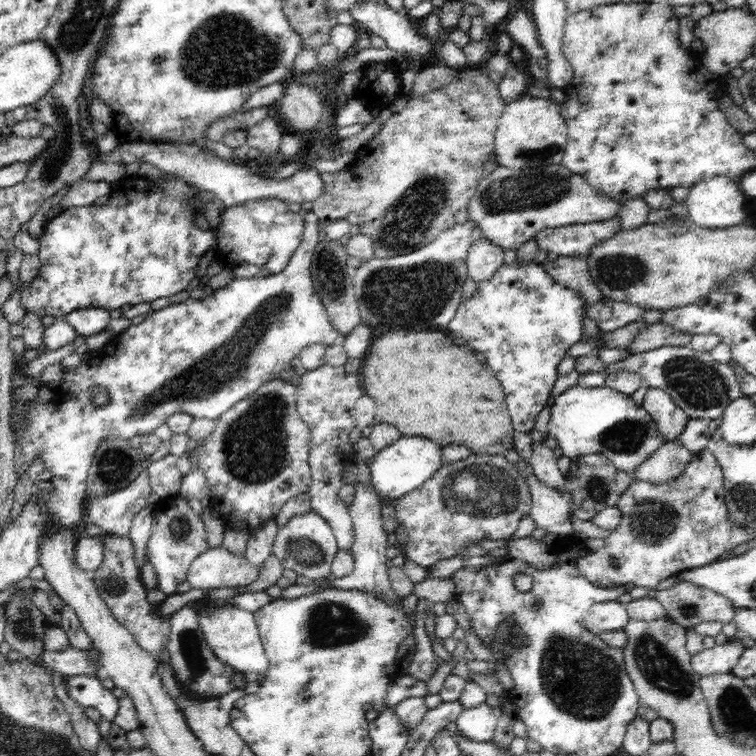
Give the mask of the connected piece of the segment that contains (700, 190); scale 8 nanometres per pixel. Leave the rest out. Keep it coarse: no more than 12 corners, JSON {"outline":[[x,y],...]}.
{"outline":[[716,176],[692,185],[688,218],[705,229],[740,224],[748,196]]}

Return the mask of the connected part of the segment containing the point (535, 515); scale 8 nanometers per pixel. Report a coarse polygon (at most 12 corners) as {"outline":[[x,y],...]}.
{"outline":[[534,474],[530,516],[559,538],[574,535],[569,497]]}

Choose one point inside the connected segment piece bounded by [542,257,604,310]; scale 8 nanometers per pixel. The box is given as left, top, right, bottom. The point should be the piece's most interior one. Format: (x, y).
(572, 272)

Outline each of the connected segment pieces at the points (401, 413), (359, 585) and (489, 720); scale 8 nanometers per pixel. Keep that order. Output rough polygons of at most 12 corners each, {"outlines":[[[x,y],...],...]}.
{"outlines":[[[388,330],[359,371],[374,424],[477,455],[515,428],[444,332]],[[354,484],[349,506],[355,529],[355,566],[293,585],[281,598],[320,589],[356,590],[400,602],[388,576],[388,532],[374,489]],[[487,703],[465,708],[455,720],[457,733],[490,742],[499,711]]]}

